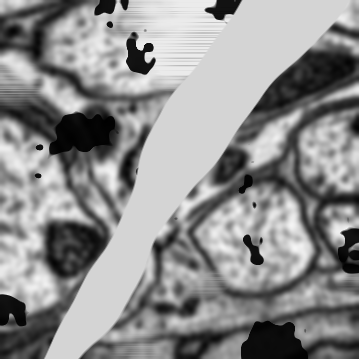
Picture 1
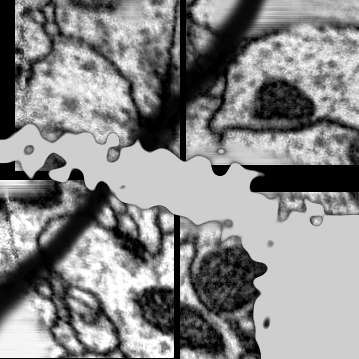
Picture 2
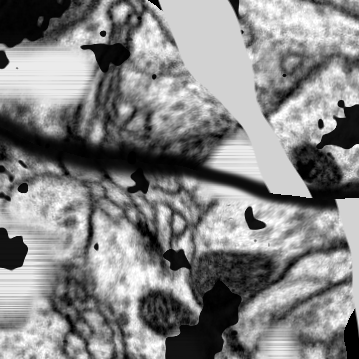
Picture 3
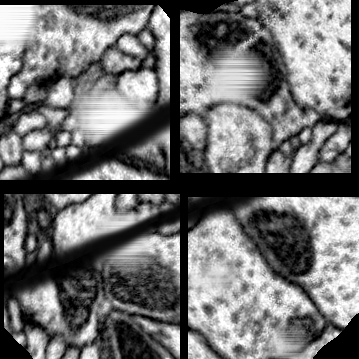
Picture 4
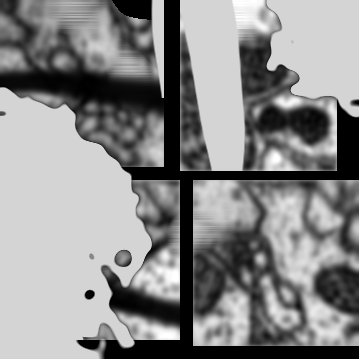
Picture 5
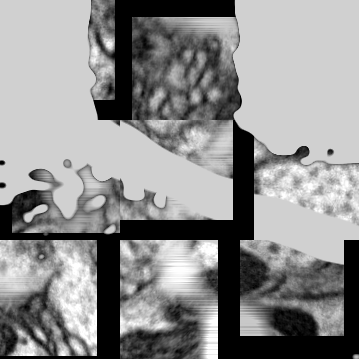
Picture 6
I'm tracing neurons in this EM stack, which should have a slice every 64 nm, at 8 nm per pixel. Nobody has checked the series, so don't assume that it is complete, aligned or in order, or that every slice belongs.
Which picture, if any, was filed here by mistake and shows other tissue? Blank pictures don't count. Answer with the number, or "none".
1

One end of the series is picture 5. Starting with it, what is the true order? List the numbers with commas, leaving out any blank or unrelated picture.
5, 6, 4, 2, 3

